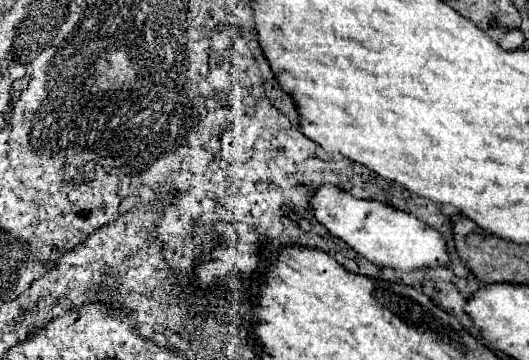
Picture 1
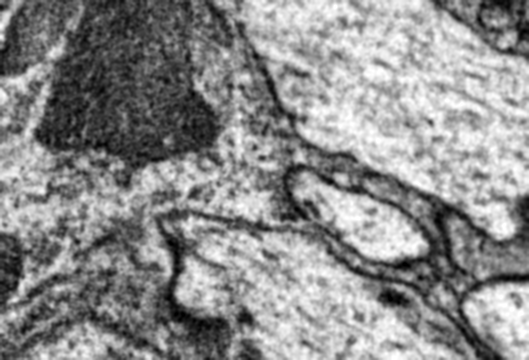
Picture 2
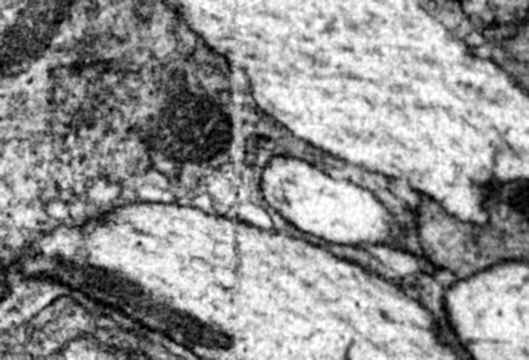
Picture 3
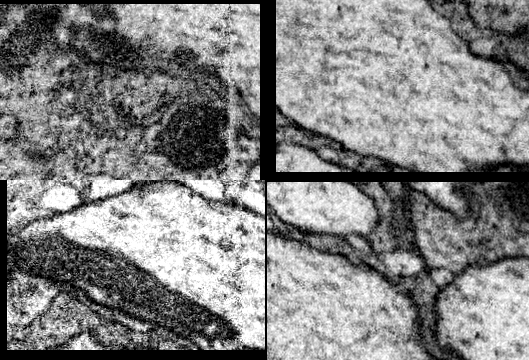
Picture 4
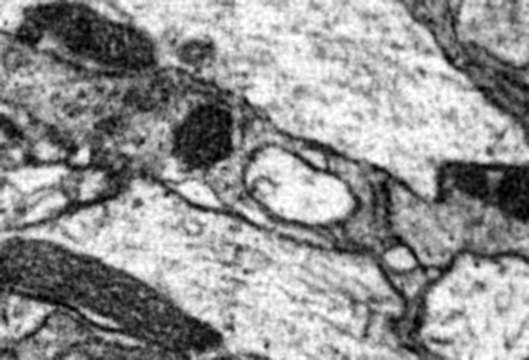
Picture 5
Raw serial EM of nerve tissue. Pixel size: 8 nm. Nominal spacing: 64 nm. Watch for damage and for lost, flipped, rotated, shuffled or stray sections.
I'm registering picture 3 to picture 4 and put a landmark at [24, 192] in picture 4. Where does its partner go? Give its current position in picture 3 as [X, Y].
[17, 203]

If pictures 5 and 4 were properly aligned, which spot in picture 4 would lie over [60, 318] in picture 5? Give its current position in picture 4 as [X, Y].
[67, 307]

